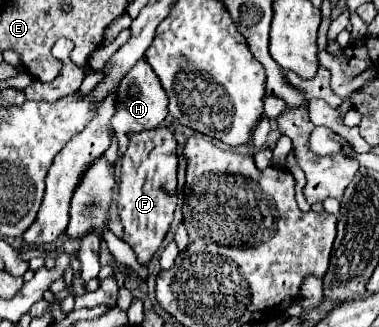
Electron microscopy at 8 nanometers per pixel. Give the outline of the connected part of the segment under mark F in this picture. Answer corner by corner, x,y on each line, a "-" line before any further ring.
160,126
148,132
128,134
130,144
122,160
120,188
118,188
118,208
120,222
124,226
124,240
132,246
138,262
144,266
158,250
164,234
172,224
172,214
178,202
176,194
176,140
174,134

